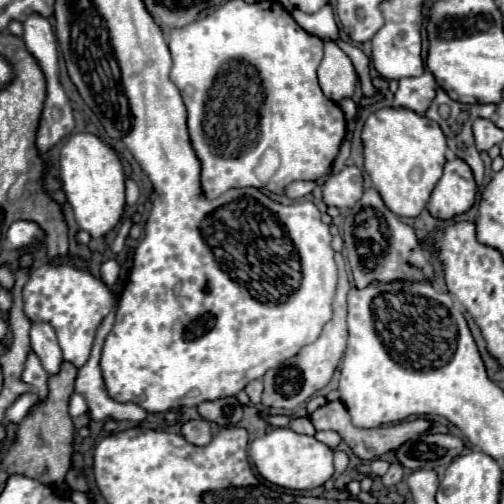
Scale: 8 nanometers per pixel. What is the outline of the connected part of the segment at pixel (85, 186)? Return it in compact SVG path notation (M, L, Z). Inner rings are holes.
M71 134L59 154L61 182L67 202L73 208L75 222L91 236L105 236L123 216L125 210L125 172L115 152L95 134Z

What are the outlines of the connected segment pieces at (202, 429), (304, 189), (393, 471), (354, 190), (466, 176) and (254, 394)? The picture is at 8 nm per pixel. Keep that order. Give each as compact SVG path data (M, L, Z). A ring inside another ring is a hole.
M187 420L187 422L183 422L181 424L181 436L195 446L207 446L213 440L213 432L211 432L207 420Z
M293 182L291 186L287 186L287 196L291 200L299 200L299 198L311 194L315 190L315 186L317 186L315 182Z
M393 464L393 466L389 468L389 472L383 476L383 484L385 484L385 486L393 486L393 484L397 484L397 482L401 480L401 476L403 476L401 466L399 466L399 464Z
M347 166L323 184L323 202L337 208L353 208L363 196L363 174L357 166Z
M455 158L445 164L443 176L431 192L427 210L439 220L451 220L475 204L475 194L477 184L473 180L473 172L465 162Z
M261 380L249 382L249 386L245 386L245 392L247 392L247 396L251 398L253 404L259 404L261 402L261 394L263 394L263 382Z

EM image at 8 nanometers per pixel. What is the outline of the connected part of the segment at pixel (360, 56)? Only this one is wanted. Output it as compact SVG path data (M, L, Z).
M333 40L337 45L349 56L353 62L354 68L359 76L361 88L365 96L373 96L375 88L373 88L372 78L369 75L369 58L358 47L353 46L343 40Z

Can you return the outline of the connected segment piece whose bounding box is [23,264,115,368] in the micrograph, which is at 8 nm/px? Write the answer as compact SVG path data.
M45 264L35 268L27 286L23 288L23 298L25 314L31 318L31 322L49 322L57 332L63 358L73 362L77 368L87 362L95 330L101 320L111 312L115 300L111 290L99 278L91 276L87 270L79 270L69 264Z

